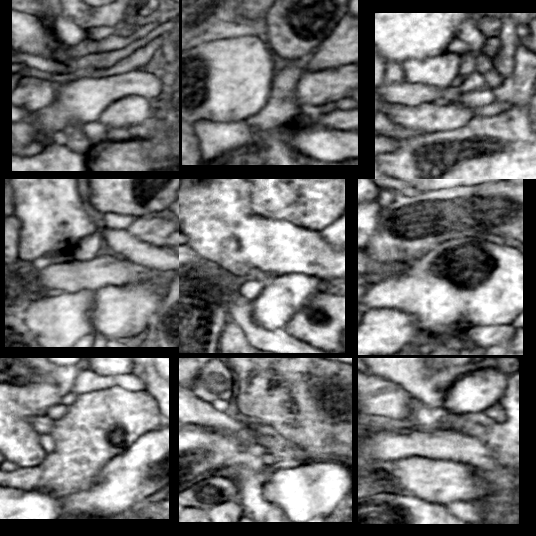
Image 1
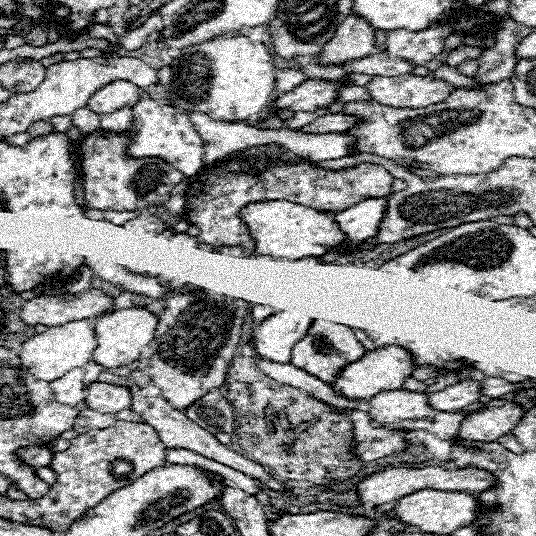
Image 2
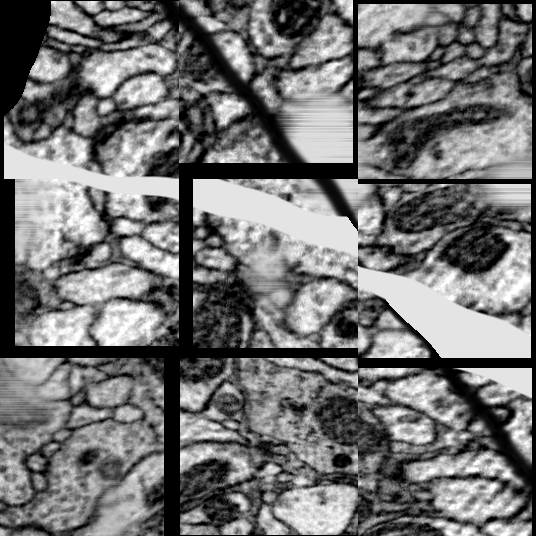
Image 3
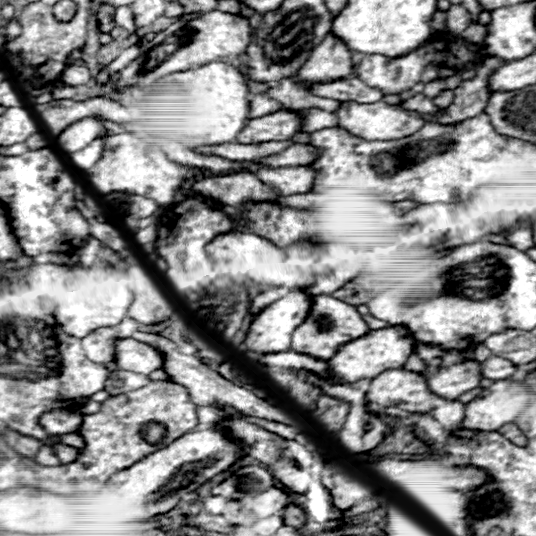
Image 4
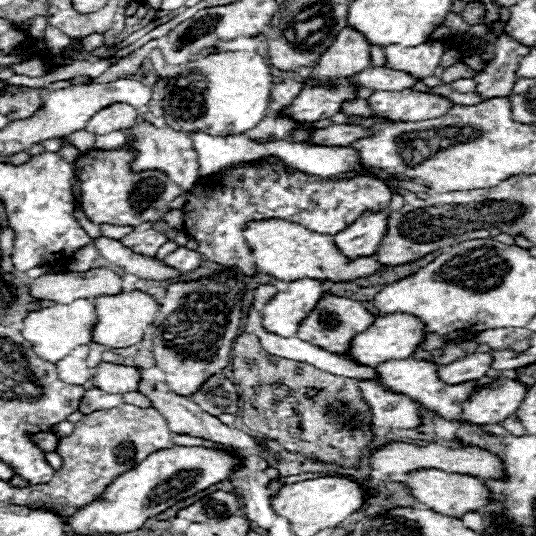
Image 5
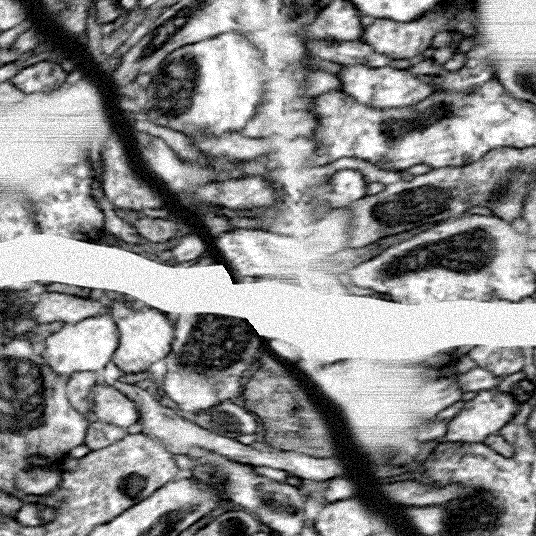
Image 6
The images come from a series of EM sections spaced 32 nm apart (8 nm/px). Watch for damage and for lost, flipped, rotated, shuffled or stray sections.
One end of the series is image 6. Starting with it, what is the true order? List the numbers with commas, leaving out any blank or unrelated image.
6, 4, 2, 5, 1, 3

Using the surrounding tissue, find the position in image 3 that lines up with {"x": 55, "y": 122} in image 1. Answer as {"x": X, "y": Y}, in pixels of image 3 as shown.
{"x": 66, "y": 100}

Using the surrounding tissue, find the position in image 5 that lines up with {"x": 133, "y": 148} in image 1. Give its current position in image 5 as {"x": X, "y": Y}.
{"x": 121, "y": 156}

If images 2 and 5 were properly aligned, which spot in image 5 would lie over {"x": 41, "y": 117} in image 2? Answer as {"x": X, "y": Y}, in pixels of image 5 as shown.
{"x": 37, "y": 140}

